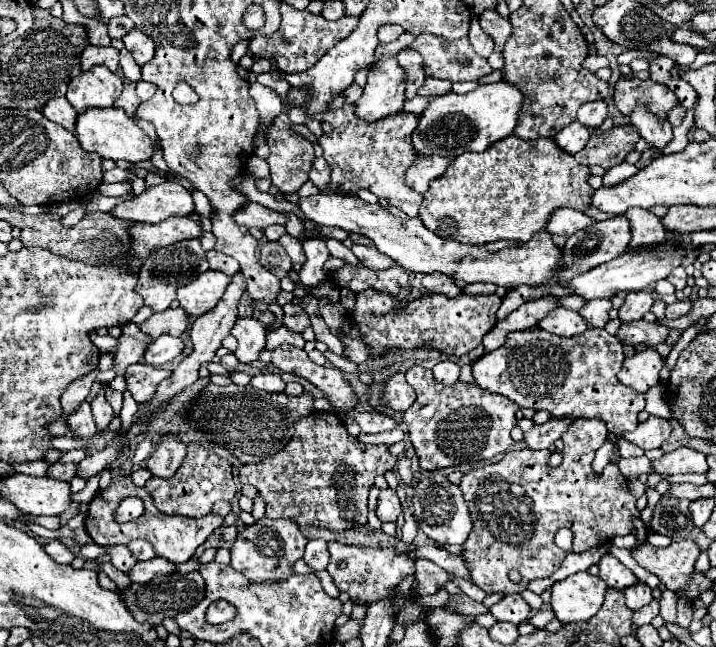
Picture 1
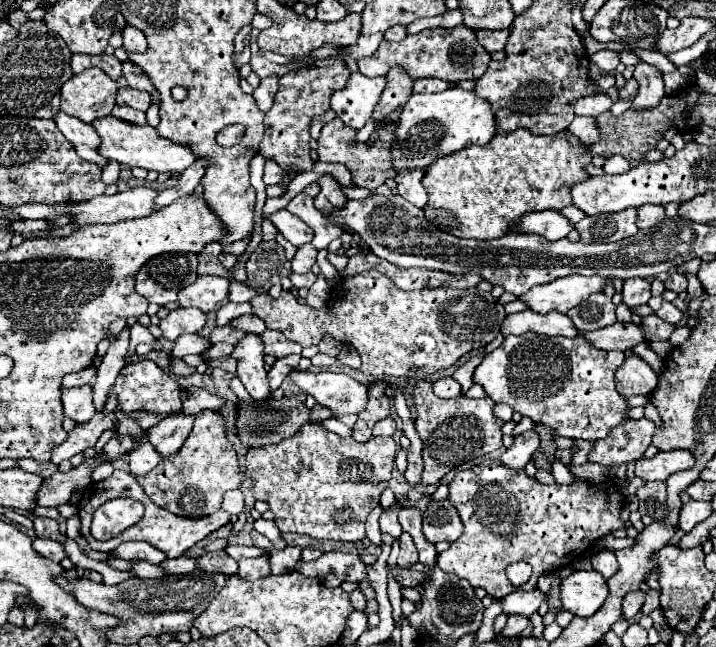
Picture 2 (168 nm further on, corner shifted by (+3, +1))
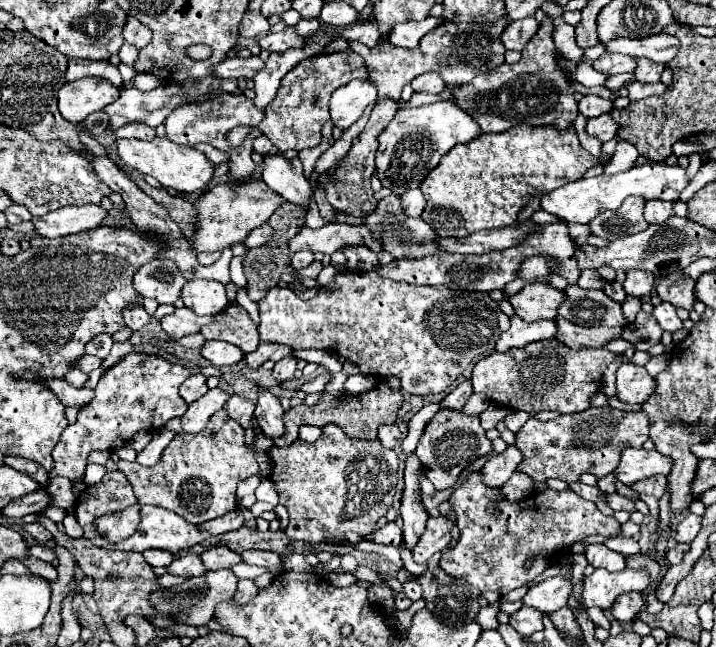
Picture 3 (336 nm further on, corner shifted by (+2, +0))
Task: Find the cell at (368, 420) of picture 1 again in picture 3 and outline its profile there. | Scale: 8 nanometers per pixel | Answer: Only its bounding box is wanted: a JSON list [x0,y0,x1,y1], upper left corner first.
[379,425,401,449]

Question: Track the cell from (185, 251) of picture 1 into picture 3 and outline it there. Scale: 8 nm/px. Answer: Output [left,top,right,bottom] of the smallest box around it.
[133,259,187,305]

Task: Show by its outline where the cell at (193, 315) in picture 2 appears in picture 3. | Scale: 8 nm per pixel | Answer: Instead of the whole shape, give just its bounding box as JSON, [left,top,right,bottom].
[161,307,215,339]

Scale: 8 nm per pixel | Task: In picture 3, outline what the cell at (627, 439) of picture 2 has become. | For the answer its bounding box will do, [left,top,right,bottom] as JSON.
[517,407,649,483]

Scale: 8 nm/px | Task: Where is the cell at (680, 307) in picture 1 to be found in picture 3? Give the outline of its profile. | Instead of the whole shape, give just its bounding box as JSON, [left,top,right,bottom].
[653,303,683,331]

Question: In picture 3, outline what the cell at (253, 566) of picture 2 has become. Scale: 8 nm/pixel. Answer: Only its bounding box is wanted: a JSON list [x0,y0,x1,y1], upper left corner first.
[235,579,257,603]

